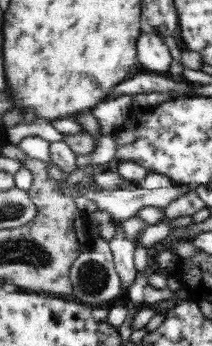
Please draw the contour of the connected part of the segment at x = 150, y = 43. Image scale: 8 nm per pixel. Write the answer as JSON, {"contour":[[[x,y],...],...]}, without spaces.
{"contour":[[[145,28],[141,32],[141,37],[137,43],[137,60],[144,72],[166,75],[172,65],[172,57],[164,41],[154,32]]]}

